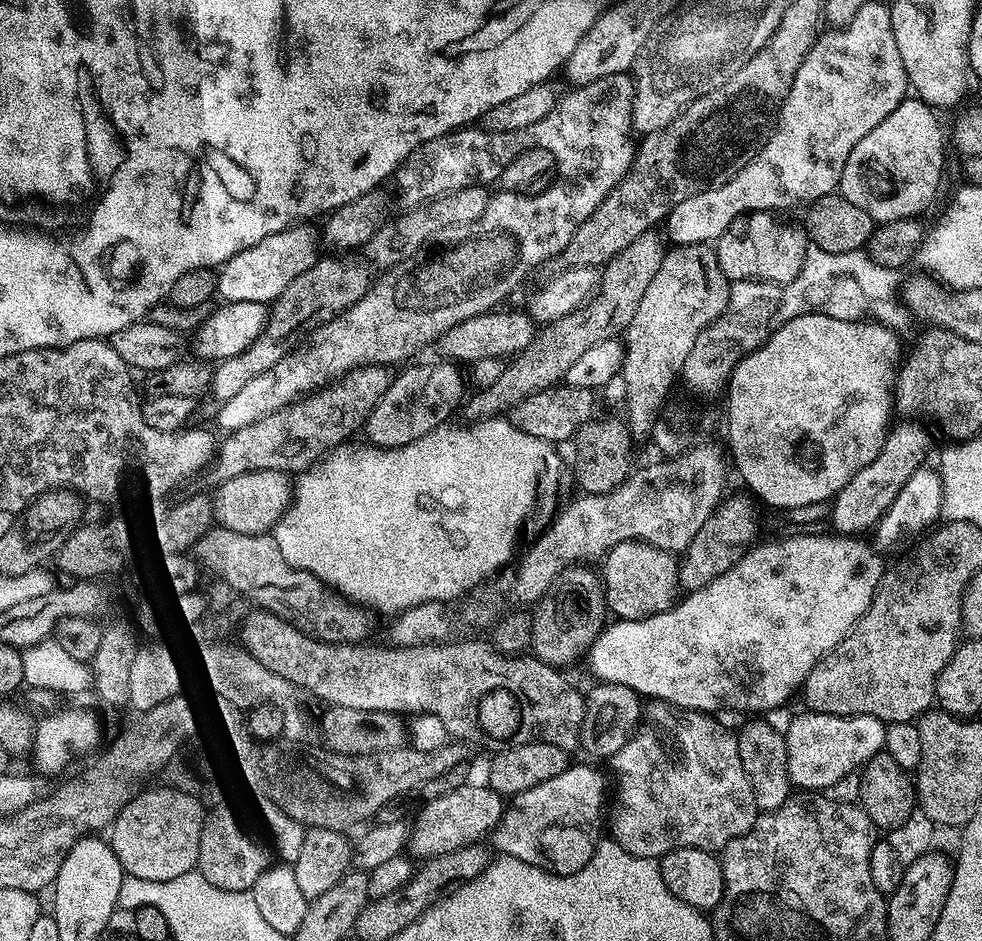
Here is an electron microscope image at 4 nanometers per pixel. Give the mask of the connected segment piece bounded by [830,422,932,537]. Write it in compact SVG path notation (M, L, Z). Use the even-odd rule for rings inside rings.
M900 422L889 431L884 440L882 450L878 450L878 458L870 462L870 466L862 466L862 470L855 472L842 486L842 490L831 501L830 524L841 536L859 537L860 532L875 529L876 523L884 515L885 510L898 498L904 483L925 463L928 456L928 447L932 440L927 432L916 422Z

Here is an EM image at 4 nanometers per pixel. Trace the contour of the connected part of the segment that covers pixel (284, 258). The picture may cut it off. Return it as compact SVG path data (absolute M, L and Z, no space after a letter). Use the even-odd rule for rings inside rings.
M293 226L282 230L278 234L270 234L270 238L262 238L258 246L250 246L250 250L242 250L234 254L224 264L220 265L215 273L215 295L221 301L233 304L234 302L262 302L271 305L310 266L314 266L318 259L316 244L317 233L311 232L308 226Z

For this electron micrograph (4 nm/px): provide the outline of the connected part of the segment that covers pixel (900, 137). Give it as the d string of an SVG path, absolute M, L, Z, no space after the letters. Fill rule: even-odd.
M906 98L890 114L890 118L882 118L854 150L850 150L850 158L846 158L846 166L842 170L839 195L844 196L854 206L862 206L870 218L878 222L897 220L898 218L919 217L932 204L936 191L940 188L940 171L944 168L944 128L936 116L932 105L925 104L919 98Z

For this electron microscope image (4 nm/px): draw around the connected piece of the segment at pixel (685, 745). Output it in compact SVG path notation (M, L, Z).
M663 702L649 704L652 705L647 705L640 727L626 746L610 758L610 764L622 778L621 805L612 816L611 839L627 852L647 860L656 860L675 848L697 848L710 853L723 850L734 838L746 835L758 815L754 790L738 754L737 733L706 712L674 708Z

